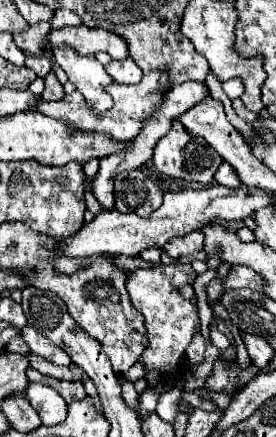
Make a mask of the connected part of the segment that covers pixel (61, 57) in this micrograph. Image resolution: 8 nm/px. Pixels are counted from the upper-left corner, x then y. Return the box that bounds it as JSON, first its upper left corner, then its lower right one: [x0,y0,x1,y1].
[55,47,113,115]

